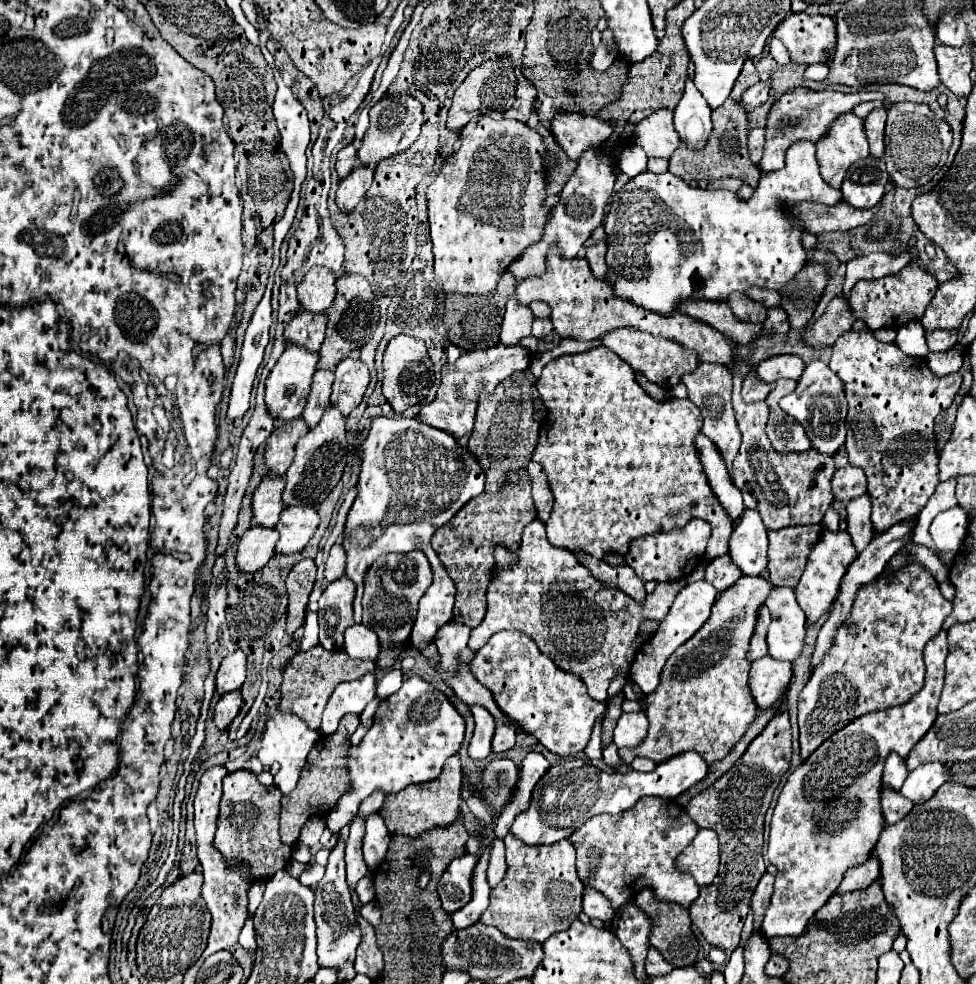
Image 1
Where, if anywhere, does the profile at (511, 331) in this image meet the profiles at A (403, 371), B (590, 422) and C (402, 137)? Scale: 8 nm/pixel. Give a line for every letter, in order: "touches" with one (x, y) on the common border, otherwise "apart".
A: apart
B: apart
C: apart

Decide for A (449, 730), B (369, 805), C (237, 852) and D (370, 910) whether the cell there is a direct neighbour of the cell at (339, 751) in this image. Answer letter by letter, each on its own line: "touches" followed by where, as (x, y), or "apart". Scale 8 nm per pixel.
A: touches (349, 783)
B: apart
C: touches (279, 825)
D: apart

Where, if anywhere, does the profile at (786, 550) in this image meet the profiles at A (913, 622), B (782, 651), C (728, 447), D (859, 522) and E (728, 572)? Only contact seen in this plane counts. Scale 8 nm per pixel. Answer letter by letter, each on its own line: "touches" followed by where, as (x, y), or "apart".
A: apart
B: touches (784, 586)
C: apart
D: apart
E: apart

